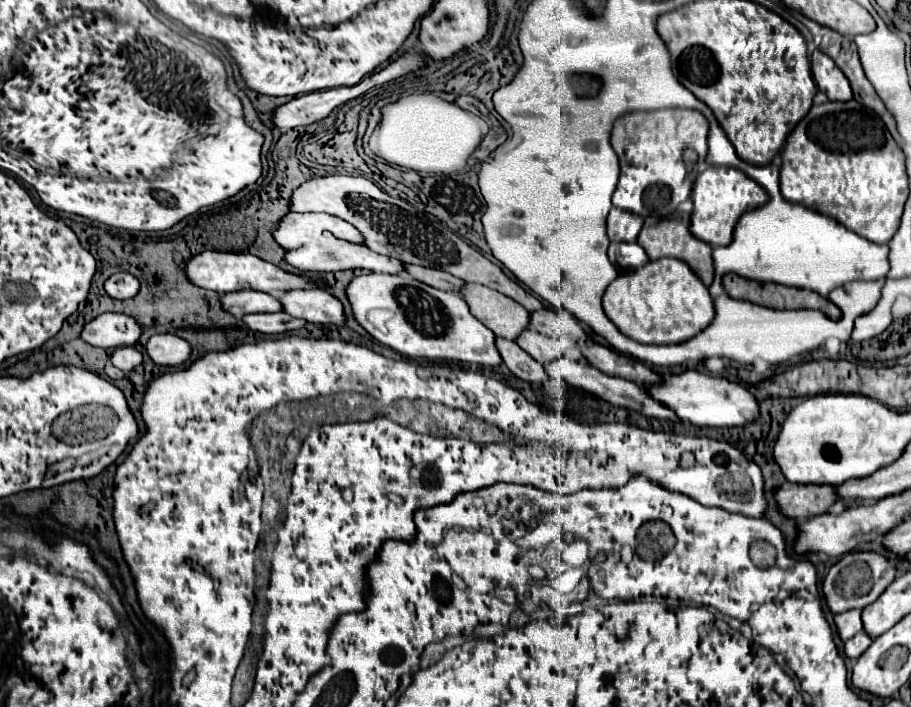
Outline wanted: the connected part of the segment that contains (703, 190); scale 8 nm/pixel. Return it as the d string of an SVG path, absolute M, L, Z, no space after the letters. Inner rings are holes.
M710 166L698 174L692 190L694 212L690 218L690 232L710 246L728 246L738 218L752 208L762 206L768 200L766 192L750 180L744 172L730 166Z

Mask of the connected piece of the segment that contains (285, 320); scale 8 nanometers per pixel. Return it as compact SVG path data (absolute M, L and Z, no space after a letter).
M272 312L272 314L246 314L240 318L246 328L262 334L286 334L292 330L302 328L306 322L294 316L288 316L284 312Z

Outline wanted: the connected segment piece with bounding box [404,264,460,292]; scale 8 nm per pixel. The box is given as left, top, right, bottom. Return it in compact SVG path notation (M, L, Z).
M404 264L404 272L420 282L426 282L428 286L434 286L446 292L456 292L456 286L460 286L460 278L440 272L440 270L432 270L432 268L416 266L416 264Z

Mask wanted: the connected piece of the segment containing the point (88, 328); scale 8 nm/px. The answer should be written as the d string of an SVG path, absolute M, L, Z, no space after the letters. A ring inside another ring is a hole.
M100 314L92 322L84 324L80 338L90 346L118 348L134 346L142 334L140 324L126 314Z

